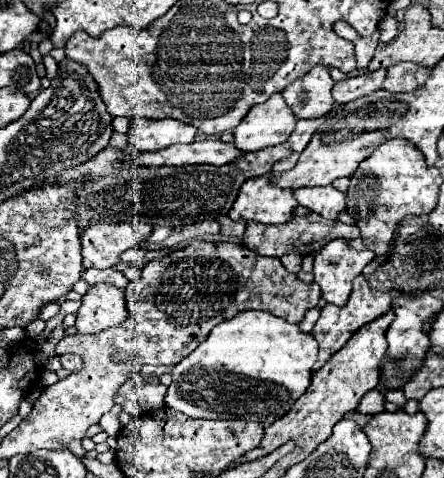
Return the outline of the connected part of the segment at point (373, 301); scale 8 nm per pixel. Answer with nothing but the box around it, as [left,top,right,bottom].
[313,276,391,372]

